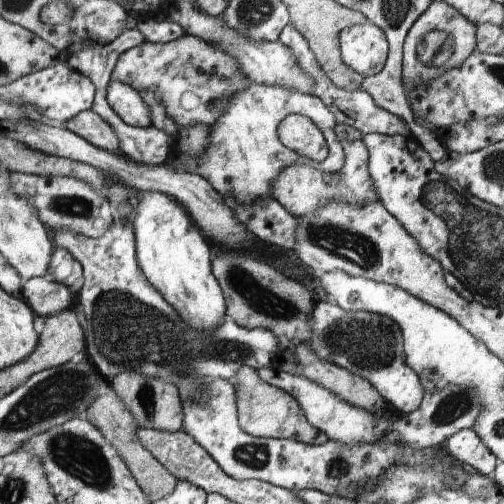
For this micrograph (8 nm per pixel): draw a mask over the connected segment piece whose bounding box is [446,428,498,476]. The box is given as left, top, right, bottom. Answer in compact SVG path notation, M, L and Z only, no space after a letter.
M474 428L454 433L446 442L446 450L450 457L486 476L492 476L497 465L497 456L483 444Z

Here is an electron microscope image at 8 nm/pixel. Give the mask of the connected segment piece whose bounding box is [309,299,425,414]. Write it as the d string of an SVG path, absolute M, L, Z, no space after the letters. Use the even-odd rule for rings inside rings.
M319 299L314 304L309 318L311 349L322 360L368 380L398 412L408 414L416 410L423 401L425 390L418 375L406 364L403 332L396 322L386 315L370 311L347 311L340 305Z

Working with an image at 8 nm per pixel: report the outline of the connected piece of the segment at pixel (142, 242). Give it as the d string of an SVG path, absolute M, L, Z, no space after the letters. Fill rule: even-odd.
M137 192L133 205L131 222L142 274L194 330L215 331L224 322L228 301L222 296L221 283L210 270L213 262L208 242L188 214L166 193Z

